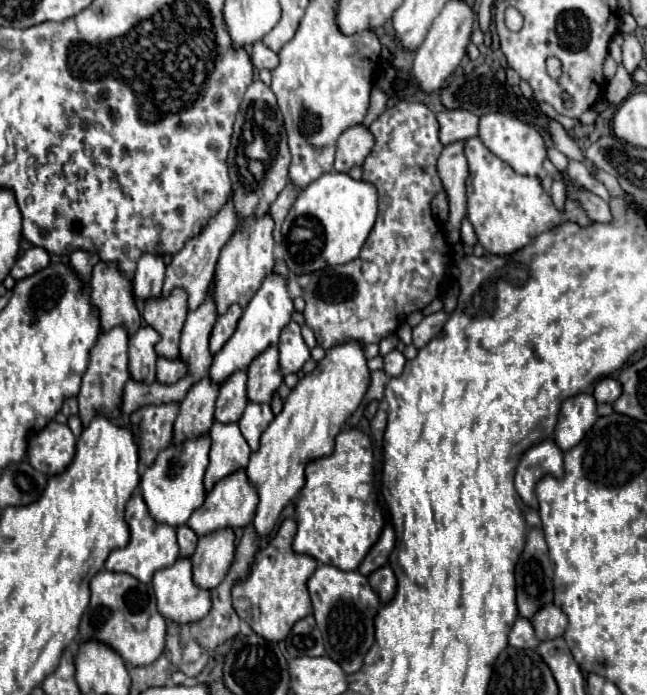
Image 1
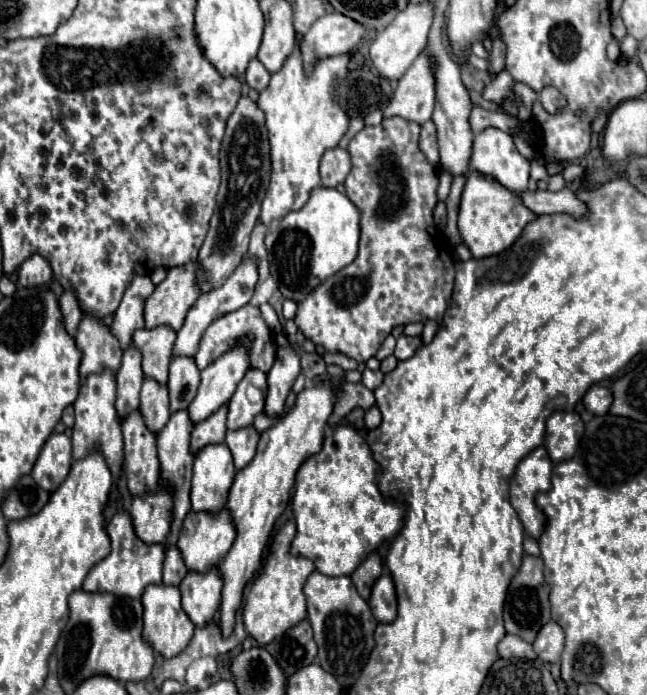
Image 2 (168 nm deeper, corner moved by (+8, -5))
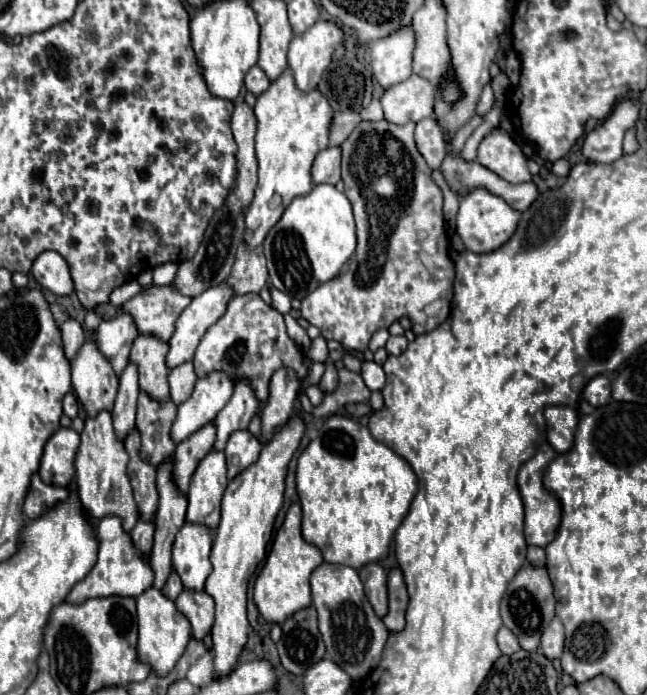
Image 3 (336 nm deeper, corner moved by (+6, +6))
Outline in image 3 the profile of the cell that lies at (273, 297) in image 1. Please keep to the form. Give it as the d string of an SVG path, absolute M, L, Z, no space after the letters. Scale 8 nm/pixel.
M210 371L206 377L200 377L190 399L178 405L178 415L172 425L172 439L180 443L202 425L212 421L228 403L232 389L234 381L222 371Z

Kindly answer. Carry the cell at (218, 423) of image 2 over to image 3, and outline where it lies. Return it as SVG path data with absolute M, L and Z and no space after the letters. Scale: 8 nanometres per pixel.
M210 421L200 431L192 433L188 439L184 439L176 445L176 451L174 451L176 475L174 475L174 479L182 493L188 491L188 483L190 483L192 473L196 471L198 461L206 453L210 453L210 449L214 447L214 437L216 437L216 429L214 429L214 423Z

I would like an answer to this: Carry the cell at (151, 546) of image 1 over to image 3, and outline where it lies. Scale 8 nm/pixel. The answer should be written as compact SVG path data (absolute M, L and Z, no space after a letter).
M114 515L104 517L96 527L96 537L100 541L98 561L92 567L92 571L74 585L74 589L66 597L68 603L84 603L90 597L108 597L108 595L138 597L142 591L146 591L152 585L154 571L150 569L150 557L138 553L130 533L122 529L122 521L118 521L118 517Z

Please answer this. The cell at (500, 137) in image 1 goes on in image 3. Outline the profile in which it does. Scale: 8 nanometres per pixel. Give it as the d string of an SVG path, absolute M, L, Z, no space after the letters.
M496 127L482 139L478 147L478 163L510 183L524 183L532 179L522 149L502 127Z

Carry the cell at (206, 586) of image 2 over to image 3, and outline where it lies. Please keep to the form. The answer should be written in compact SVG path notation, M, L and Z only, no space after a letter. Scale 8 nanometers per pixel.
M184 589L176 597L176 605L188 617L192 625L192 635L196 639L204 639L214 623L214 599L206 591Z

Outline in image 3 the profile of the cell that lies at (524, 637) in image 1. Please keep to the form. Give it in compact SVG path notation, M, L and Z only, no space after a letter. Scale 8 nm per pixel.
M502 627L502 629L498 631L496 641L498 641L500 651L502 651L504 655L512 655L512 653L516 653L516 651L520 649L518 637L514 637L514 633L510 633L510 629L506 629L506 627Z

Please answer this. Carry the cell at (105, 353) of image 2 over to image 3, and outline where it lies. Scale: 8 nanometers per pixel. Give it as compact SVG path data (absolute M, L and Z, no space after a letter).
M88 339L72 361L72 387L88 417L94 417L102 409L112 409L118 391L118 375L110 361L102 357L94 339Z

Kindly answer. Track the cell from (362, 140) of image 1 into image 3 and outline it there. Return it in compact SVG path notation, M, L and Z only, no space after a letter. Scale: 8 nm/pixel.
M326 147L312 165L312 181L318 183L338 183L340 181L340 161L342 161L342 149L340 147Z

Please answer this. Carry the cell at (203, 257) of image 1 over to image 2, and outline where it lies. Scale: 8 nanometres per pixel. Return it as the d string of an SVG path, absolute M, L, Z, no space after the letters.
M196 262L170 268L164 282L156 286L144 304L144 328L170 326L174 332L184 324L184 316L200 294L196 292Z

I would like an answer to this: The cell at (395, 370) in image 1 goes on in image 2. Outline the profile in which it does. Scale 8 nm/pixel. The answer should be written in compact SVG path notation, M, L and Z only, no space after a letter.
M364 370L362 372L362 384L368 388L368 390L376 390L380 384L382 384L382 378L384 374L380 370Z

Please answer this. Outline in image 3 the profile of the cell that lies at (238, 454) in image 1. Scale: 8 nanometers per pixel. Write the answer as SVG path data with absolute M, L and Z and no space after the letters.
M212 449L198 463L198 469L192 475L188 489L186 521L216 529L220 523L220 501L226 485L226 455L224 451Z

